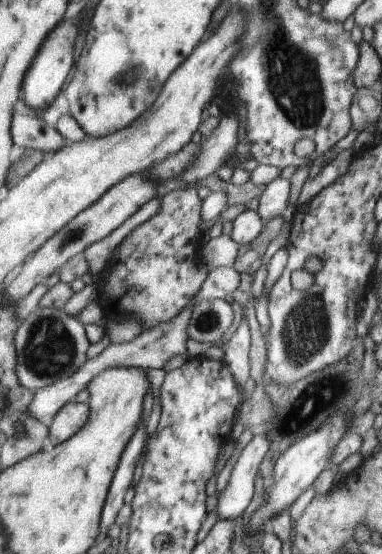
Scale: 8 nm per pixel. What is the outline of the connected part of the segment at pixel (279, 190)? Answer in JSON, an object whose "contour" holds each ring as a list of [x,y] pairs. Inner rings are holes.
{"contour":[[[275,177],[259,196],[257,212],[265,225],[275,217],[284,217],[291,221],[297,207],[289,204],[290,182],[285,177]]]}

